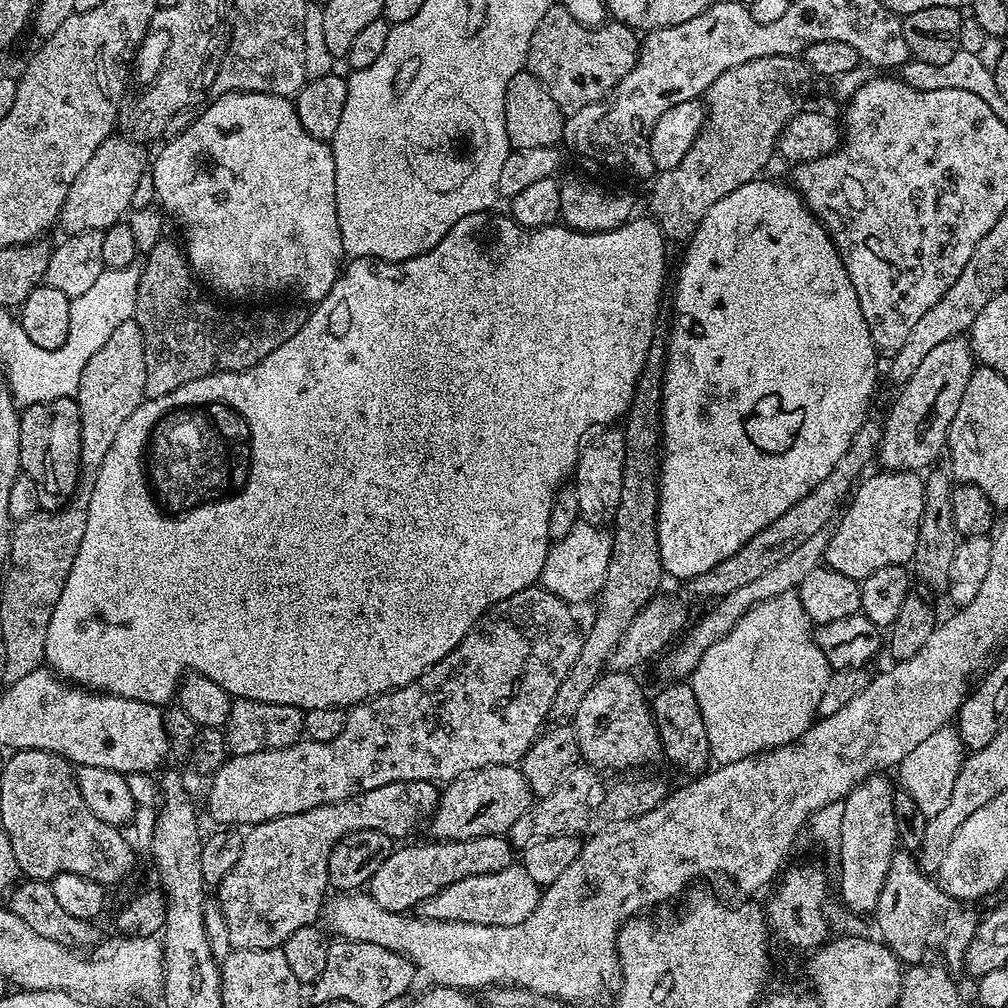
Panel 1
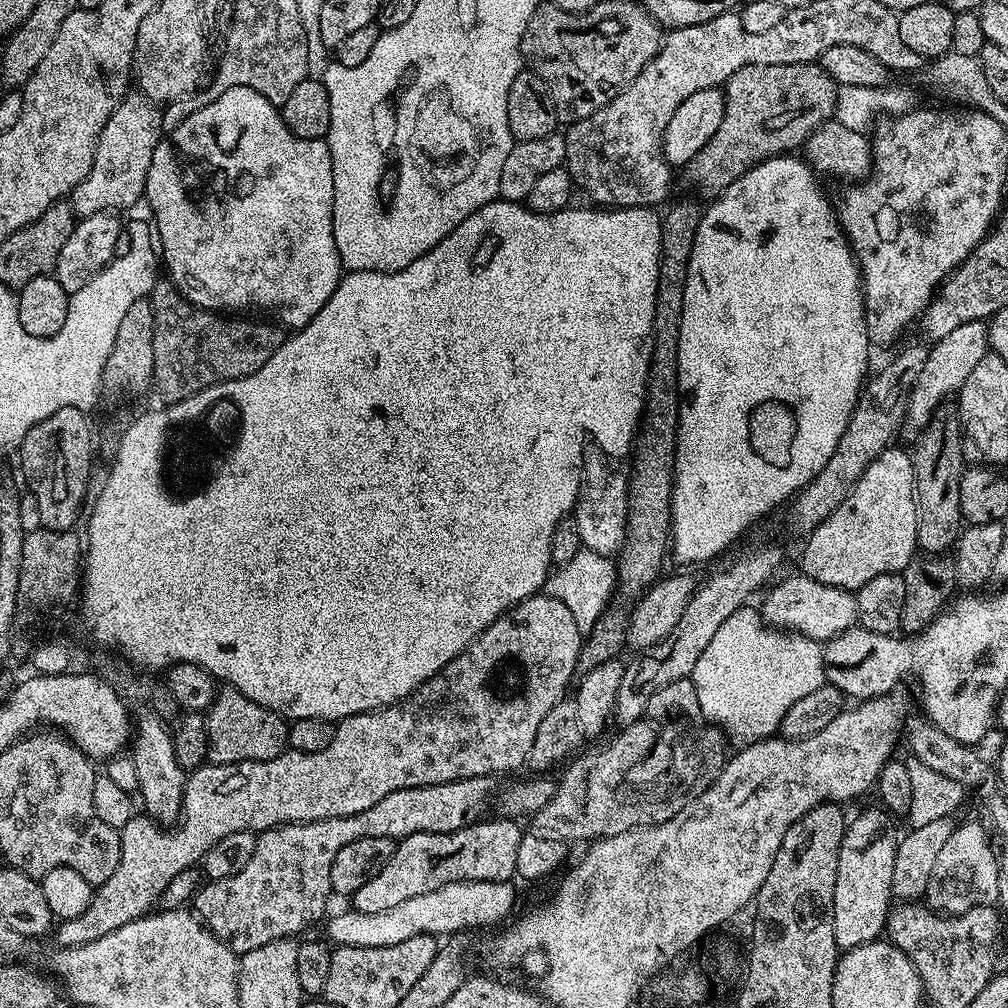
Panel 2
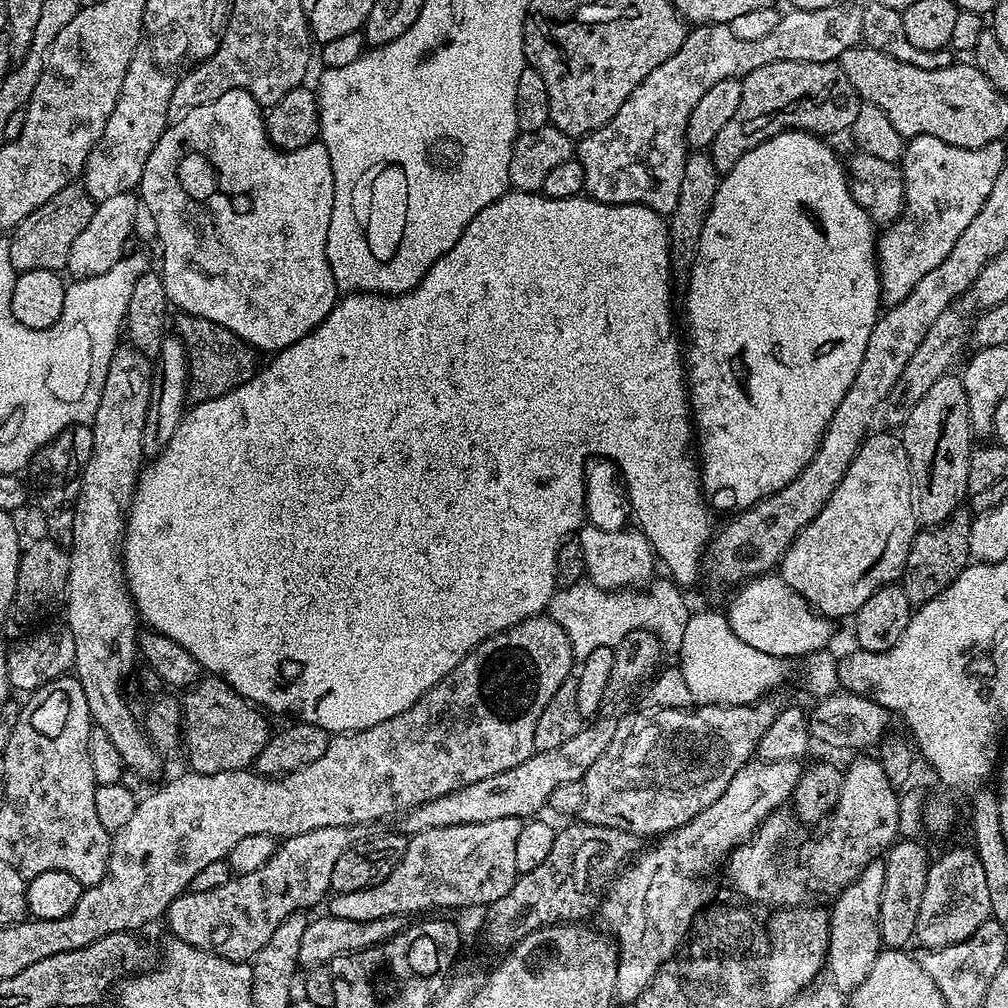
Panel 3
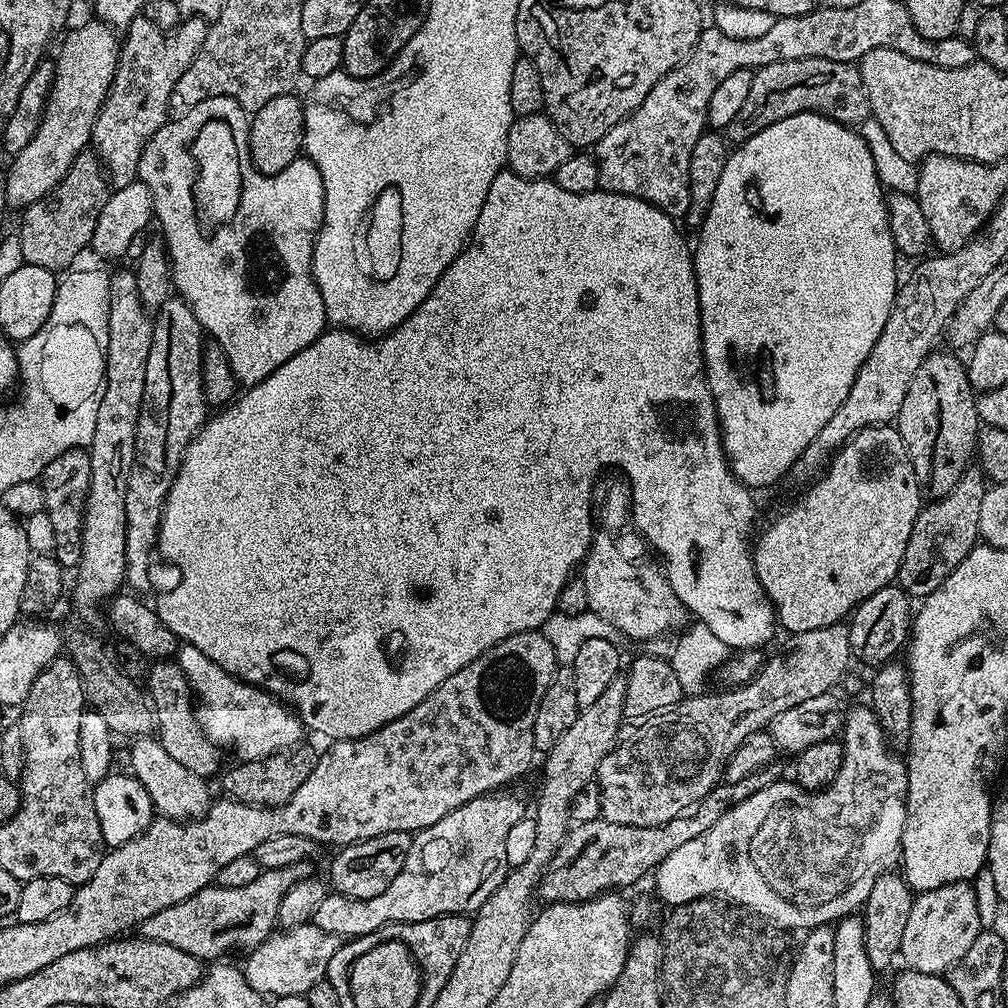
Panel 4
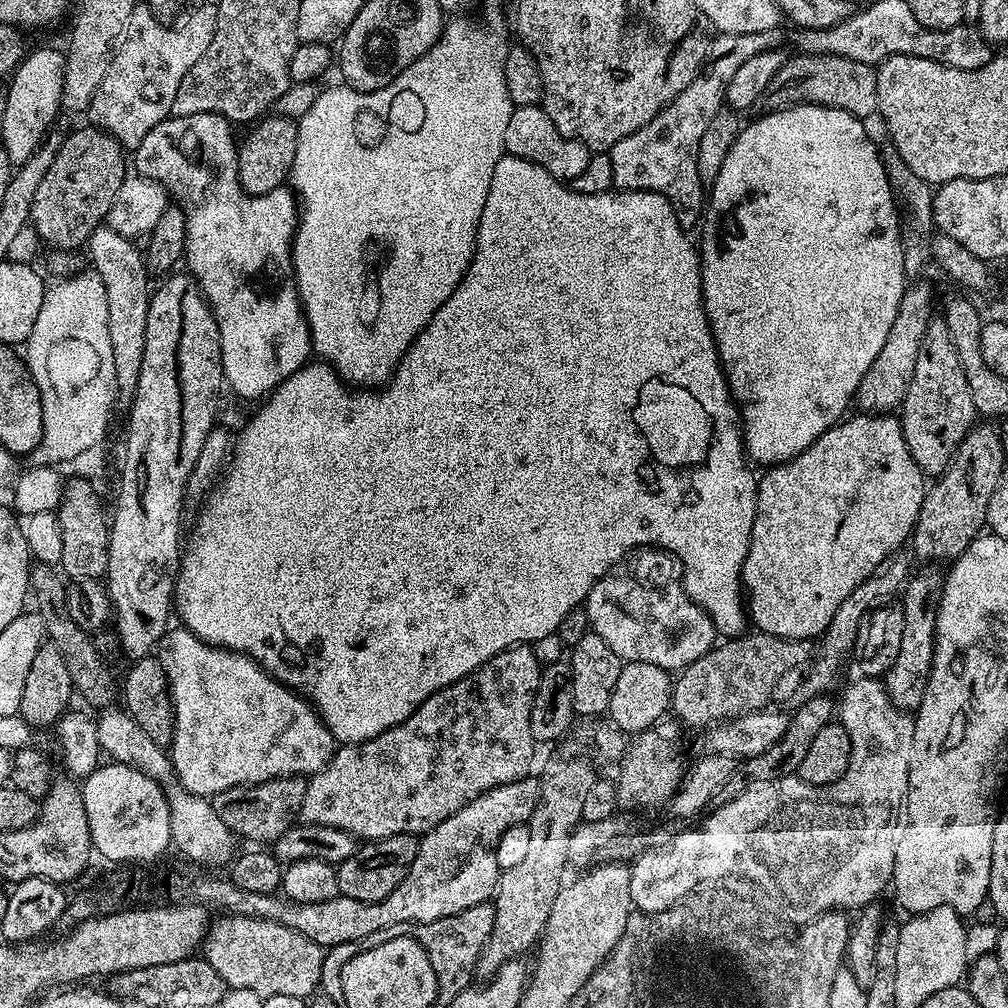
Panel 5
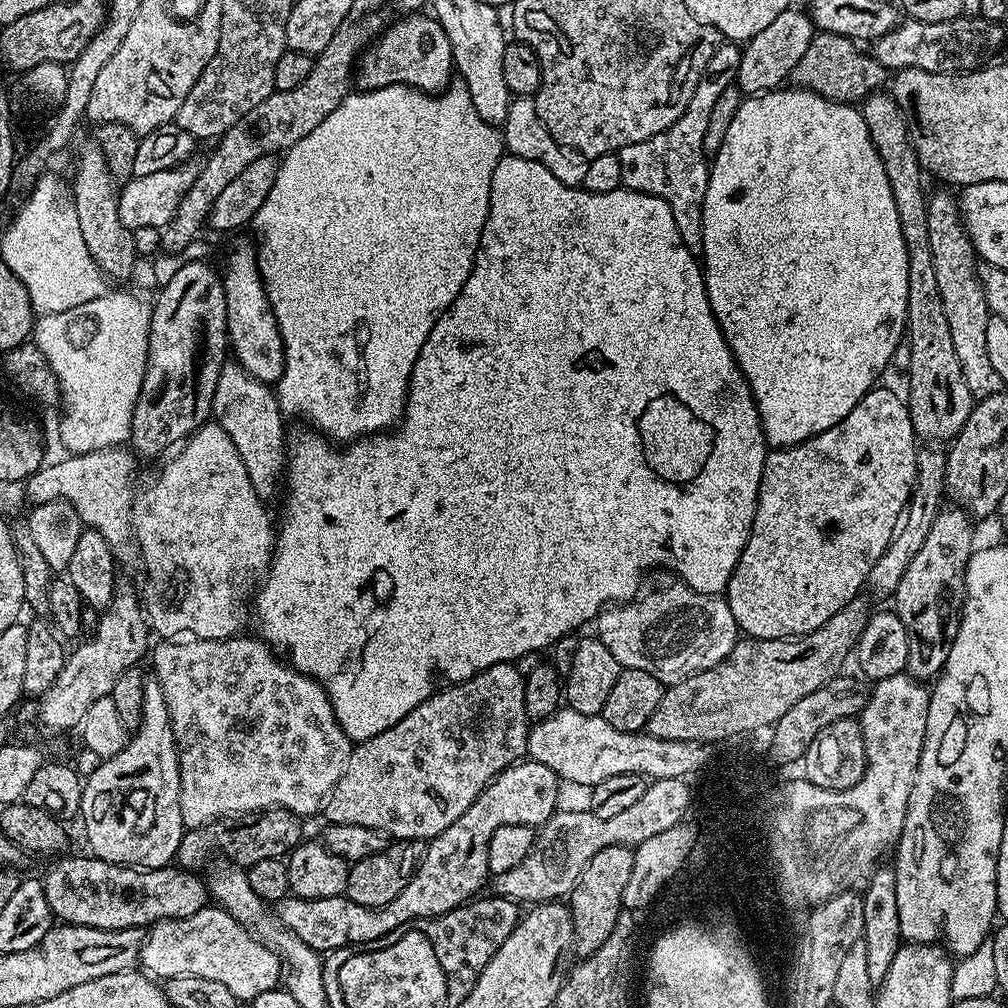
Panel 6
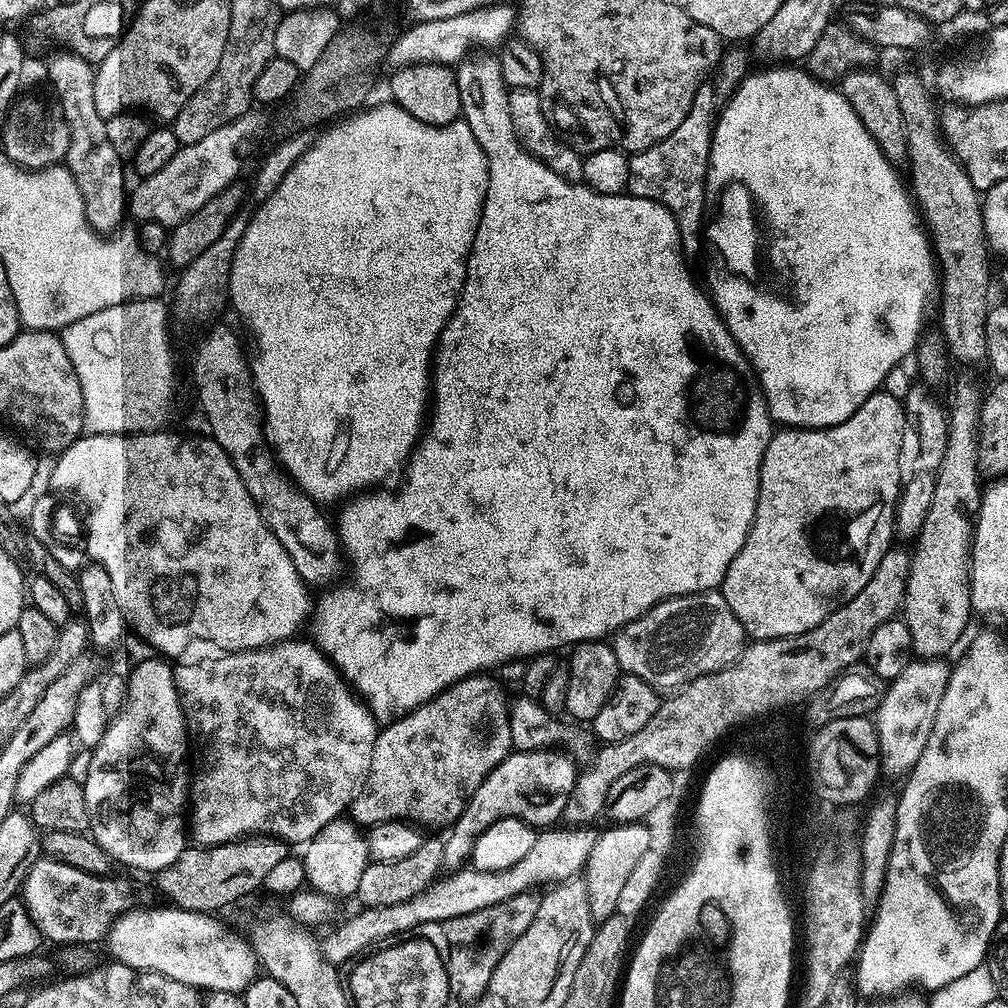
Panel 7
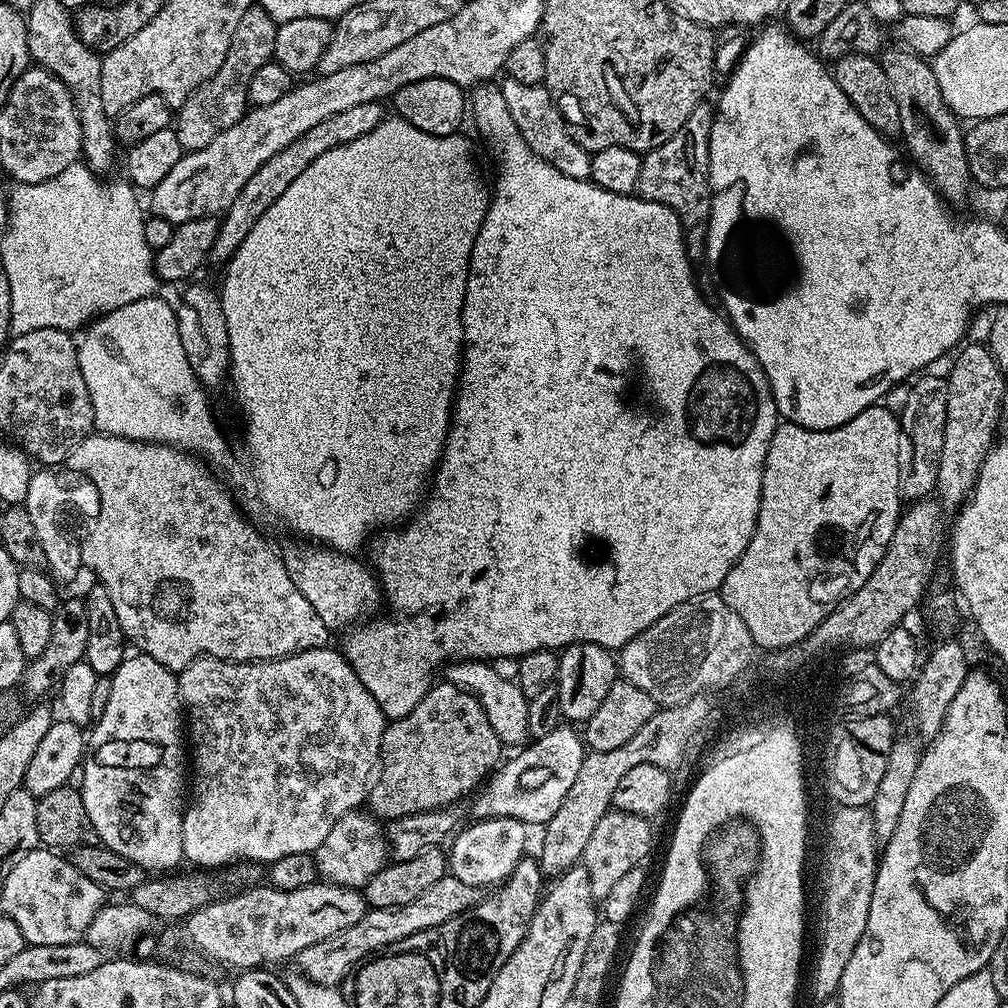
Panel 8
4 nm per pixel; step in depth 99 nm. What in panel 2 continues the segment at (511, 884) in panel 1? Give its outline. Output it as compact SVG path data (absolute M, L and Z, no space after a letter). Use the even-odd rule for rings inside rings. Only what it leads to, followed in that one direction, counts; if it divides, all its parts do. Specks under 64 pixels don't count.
M450 882L450 886L438 886L438 890L430 890L430 894L418 894L409 898L391 910L381 910L378 914L362 914L355 910L347 910L325 923L327 939L335 945L362 946L377 948L378 946L398 946L398 942L406 942L406 938L419 936L435 936L447 938L457 932L468 932L472 928L486 928L504 920L512 912L516 904L515 883L502 882Z

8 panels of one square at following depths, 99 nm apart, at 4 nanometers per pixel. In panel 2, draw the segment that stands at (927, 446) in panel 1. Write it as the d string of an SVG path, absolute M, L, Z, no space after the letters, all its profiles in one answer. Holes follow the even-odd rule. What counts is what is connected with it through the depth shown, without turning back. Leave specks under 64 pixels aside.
M983 320L974 322L962 322L946 338L935 341L928 348L928 357L918 374L918 378L912 387L912 393L908 396L908 409L904 415L904 428L916 428L923 430L927 428L932 420L932 415L941 404L959 393L962 382L966 382L974 366L985 354L990 351L988 346L988 325Z

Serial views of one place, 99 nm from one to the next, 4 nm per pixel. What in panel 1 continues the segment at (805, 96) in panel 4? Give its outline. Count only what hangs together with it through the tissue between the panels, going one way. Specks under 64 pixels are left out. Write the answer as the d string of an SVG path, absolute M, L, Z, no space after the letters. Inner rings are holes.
M795 56L754 58L714 78L714 82L702 97L706 105L706 115L698 138L694 138L694 144L690 146L690 150L686 150L686 156L682 158L682 162L678 162L678 166L674 166L674 170L661 172L651 181L652 197L648 200L649 206L652 207L650 216L669 241L687 241L695 234L702 218L706 218L706 210L710 210L710 206L714 206L718 198L726 198L730 190L746 186L746 182L757 179L763 173L760 171L771 162L772 156L774 157L780 132L795 118L796 113L805 107L804 83L807 80L810 80L808 67L804 65L803 59Z

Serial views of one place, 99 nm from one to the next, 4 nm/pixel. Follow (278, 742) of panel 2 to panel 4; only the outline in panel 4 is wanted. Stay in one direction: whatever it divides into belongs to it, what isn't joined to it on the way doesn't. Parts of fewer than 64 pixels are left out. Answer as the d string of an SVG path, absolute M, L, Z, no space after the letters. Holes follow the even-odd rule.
M171 659L157 660L148 672L146 691L148 699L152 701L152 713L156 716L155 735L160 741L162 750L176 759L186 770L194 770L194 774L205 778L212 778L221 771L221 749L209 740L208 735L200 728L196 720L196 704L192 687L182 674L180 665Z

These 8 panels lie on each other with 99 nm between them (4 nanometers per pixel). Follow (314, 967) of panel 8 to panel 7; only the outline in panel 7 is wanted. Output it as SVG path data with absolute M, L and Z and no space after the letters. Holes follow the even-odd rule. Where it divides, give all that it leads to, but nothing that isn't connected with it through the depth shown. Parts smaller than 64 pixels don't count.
M552 826L547 830L541 831L536 837L530 854L526 854L526 858L522 858L522 862L514 862L514 866L510 866L506 870L483 872L477 868L465 866L453 871L446 880L442 881L443 879L441 879L439 882L434 882L425 892L410 898L406 902L398 902L394 906L382 906L381 908L361 907L359 909L360 912L354 913L345 924L338 925L328 937L323 937L324 957L331 964L339 966L345 964L348 960L353 960L357 954L365 952L365 950L371 948L373 944L378 943L380 940L407 932L408 929L419 924L438 922L446 918L462 918L462 914L474 914L474 910L486 910L486 906L498 906L498 902L506 902L506 898L514 898L523 892L539 889L539 884L555 886L562 880L571 880L579 877L584 871L584 863L590 858L590 850L594 846L597 833L595 831L591 832L593 829L588 826L560 827Z

